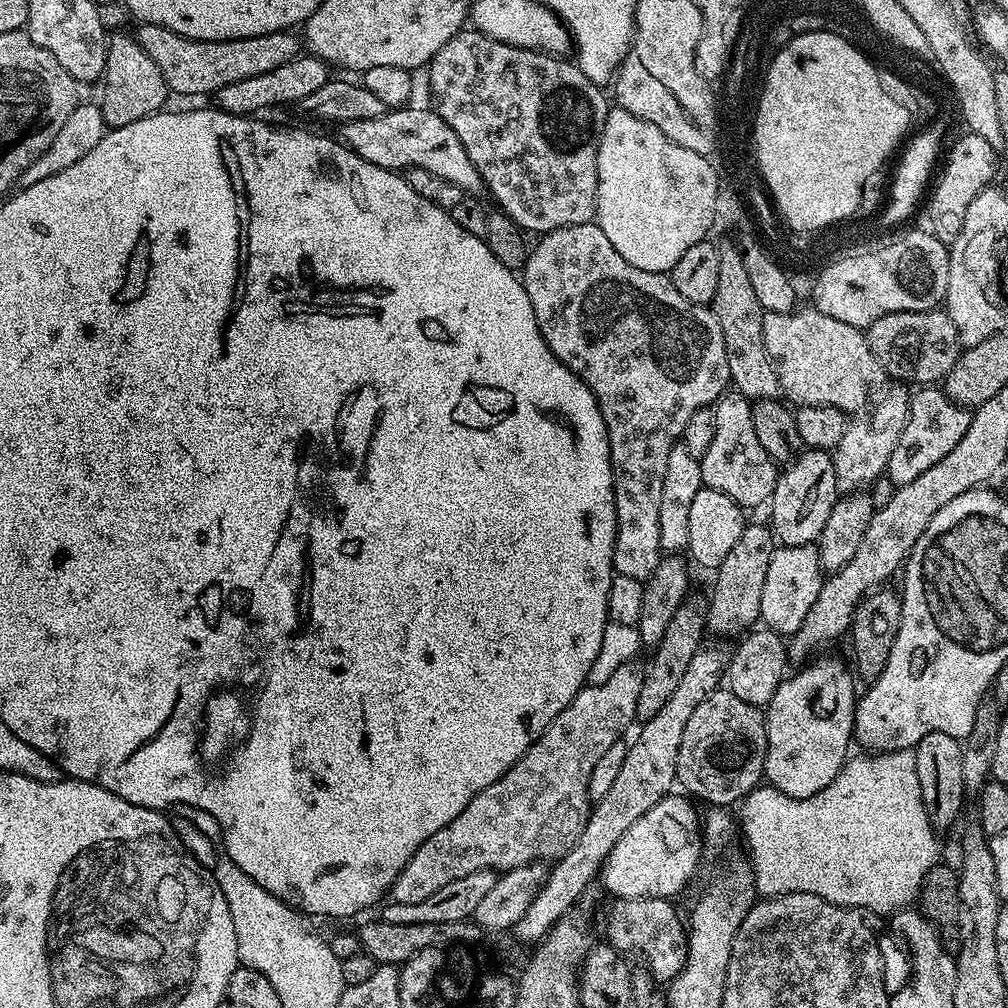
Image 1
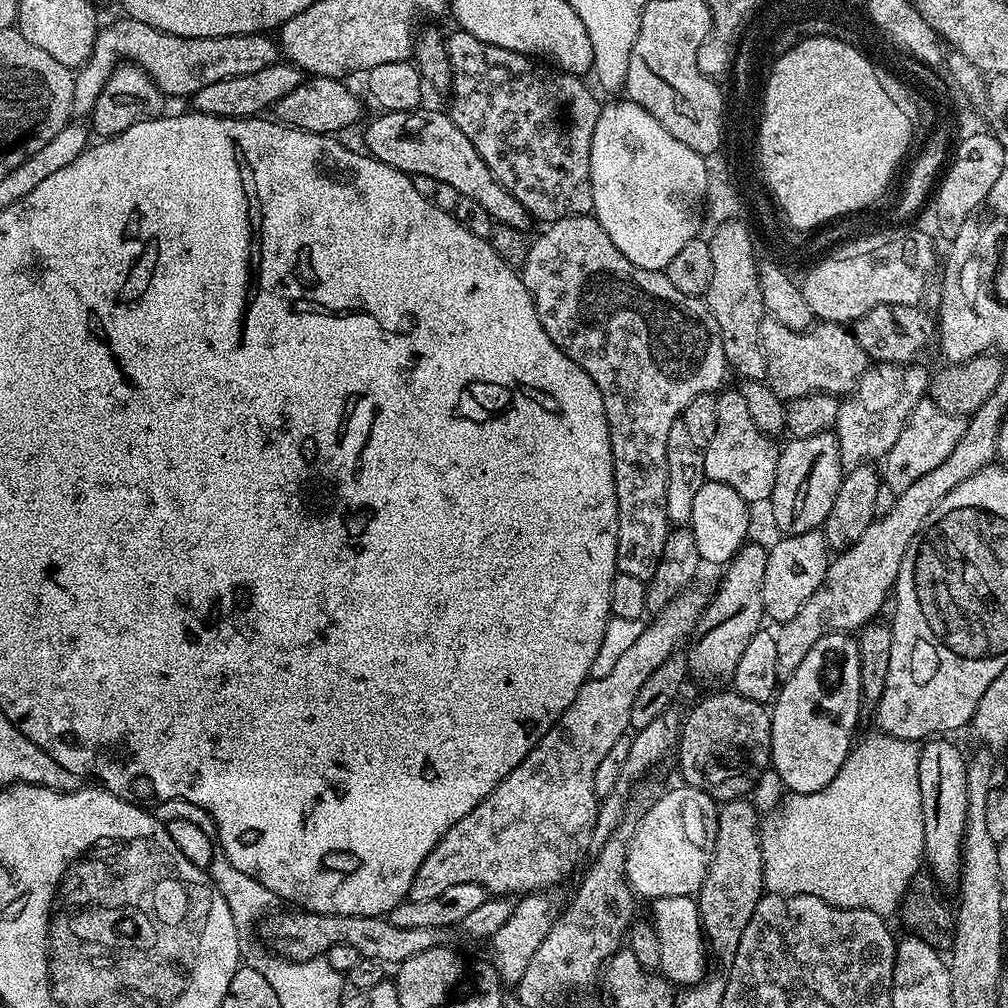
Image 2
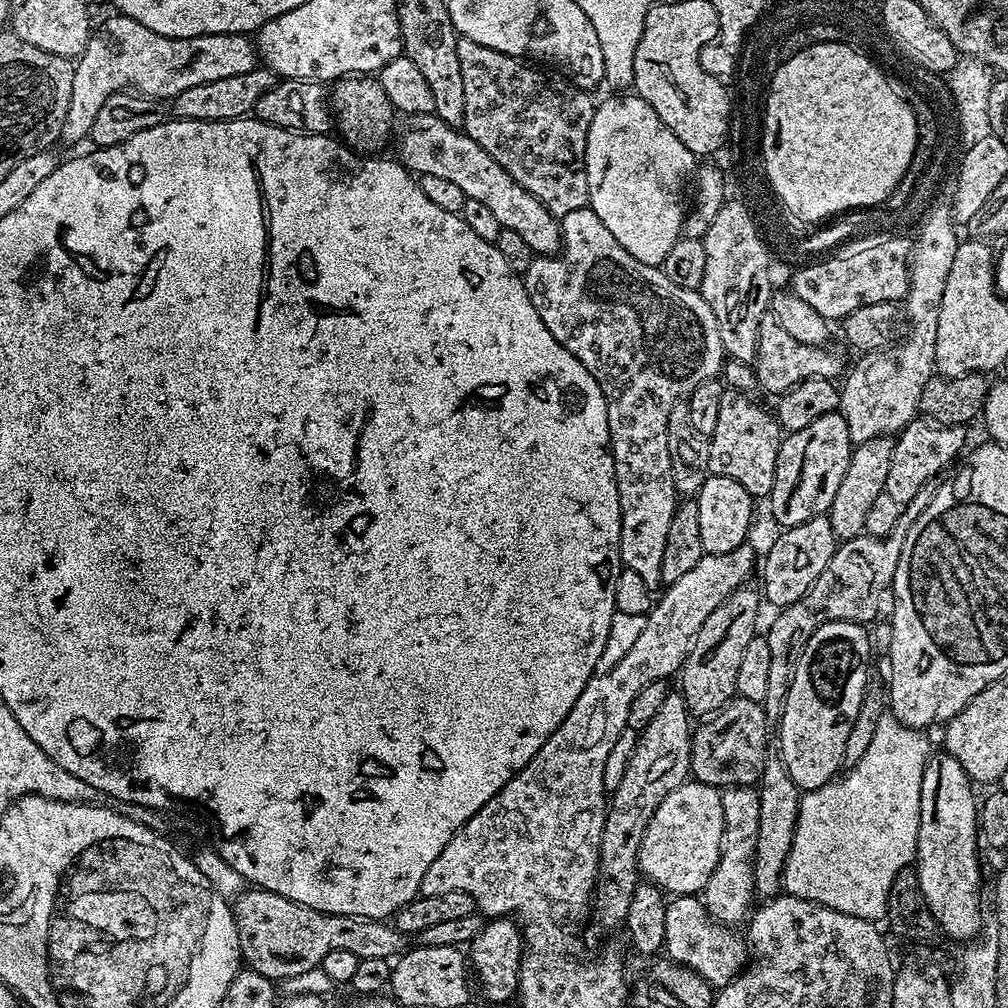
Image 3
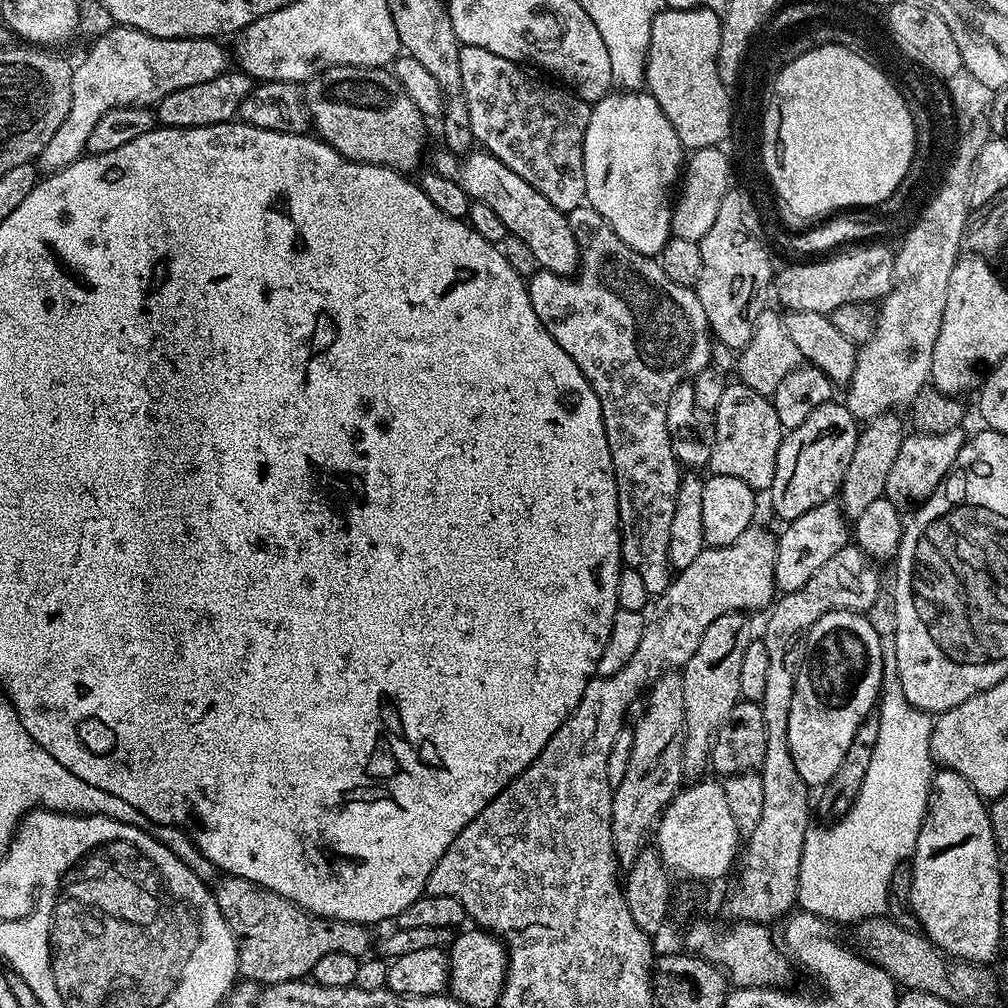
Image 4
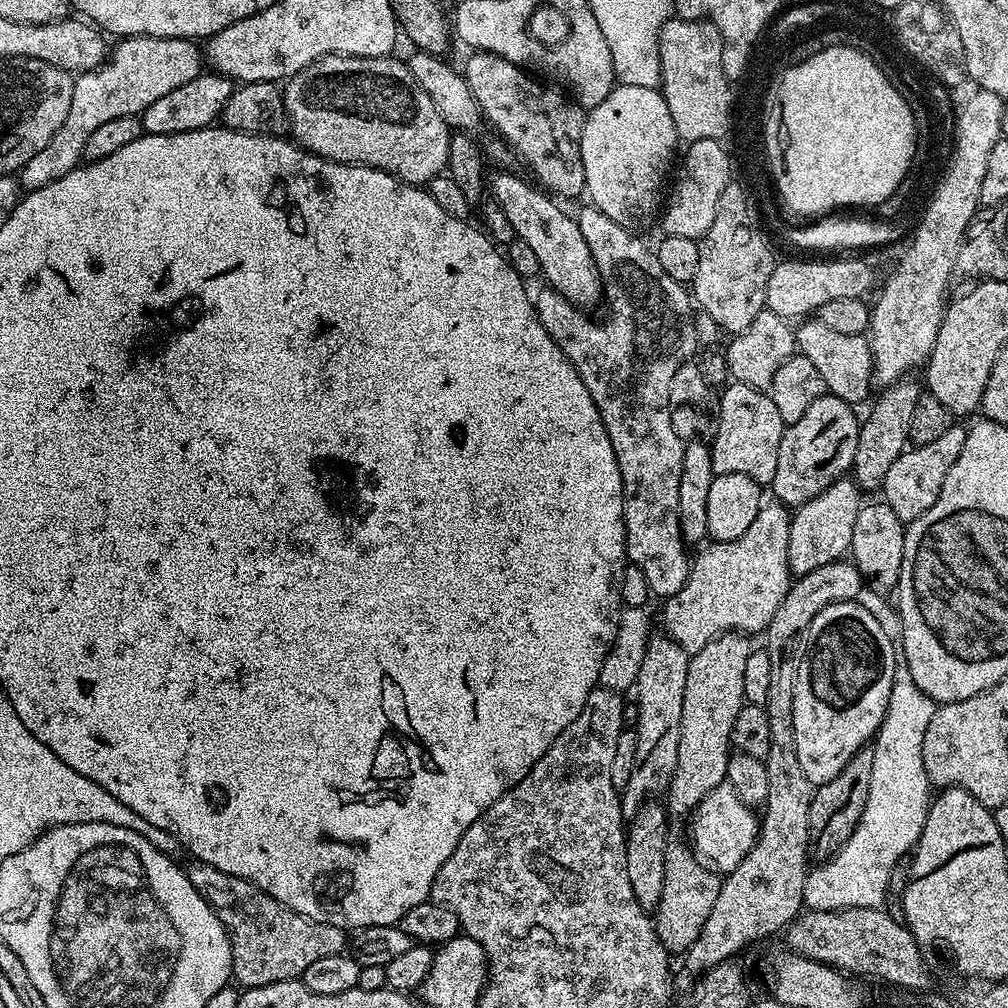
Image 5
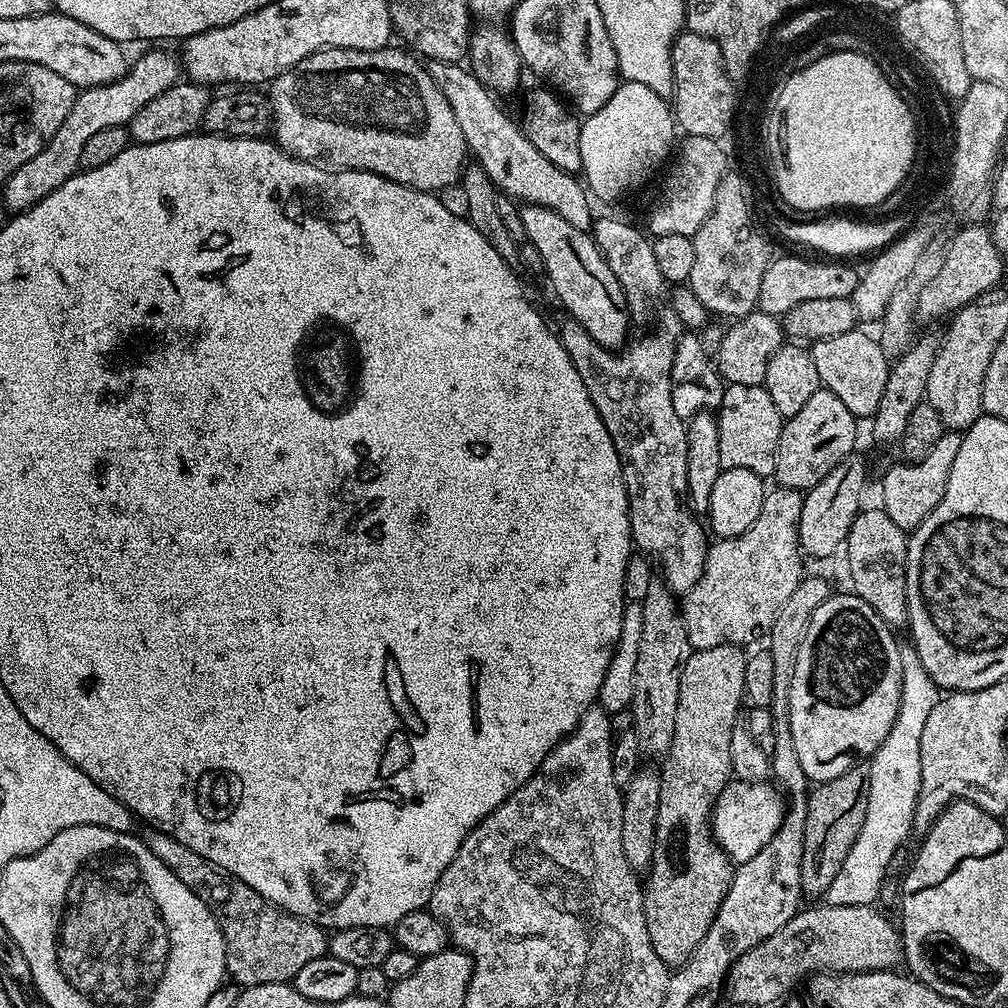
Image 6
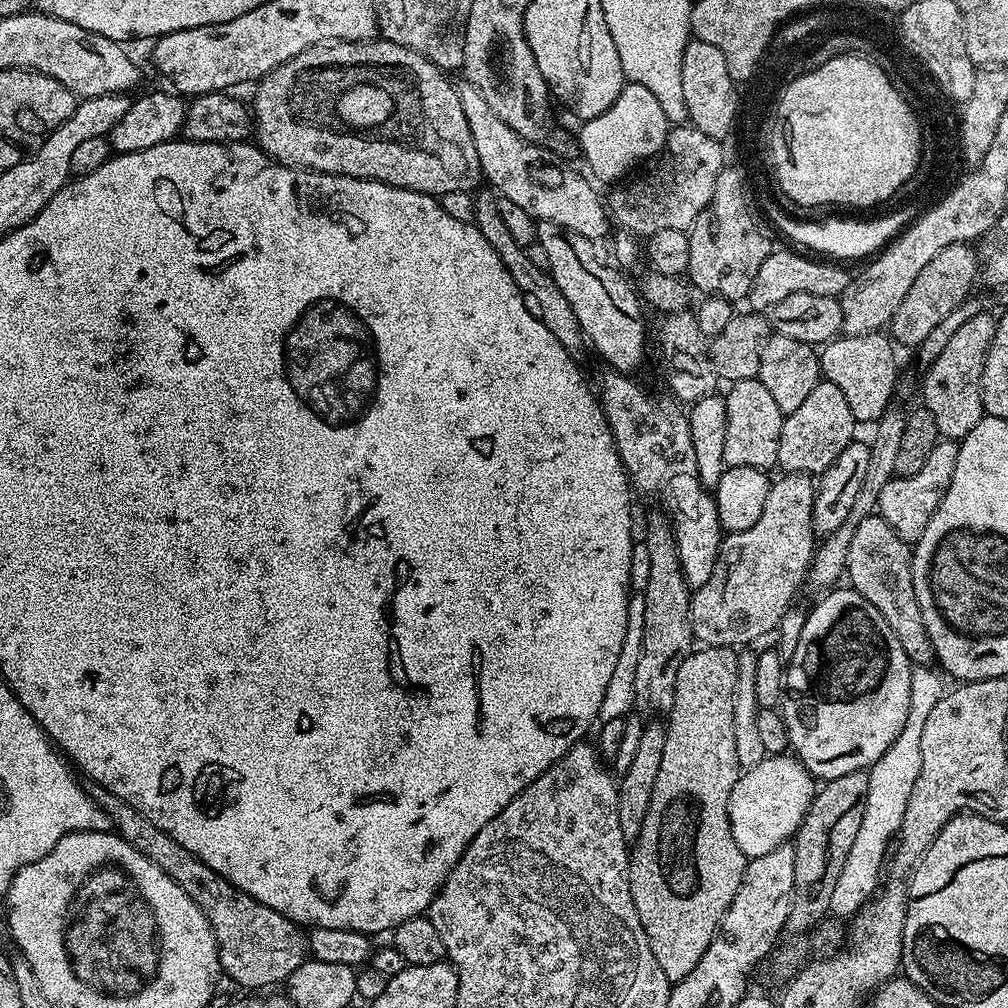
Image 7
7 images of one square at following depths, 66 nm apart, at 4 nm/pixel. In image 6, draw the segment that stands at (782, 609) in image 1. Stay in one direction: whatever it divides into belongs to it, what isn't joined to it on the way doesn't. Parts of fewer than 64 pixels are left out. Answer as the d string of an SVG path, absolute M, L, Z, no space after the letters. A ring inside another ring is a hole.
M859 454L846 457L818 486L807 489L803 493L802 518L800 519L800 550L805 557L832 556L841 551L842 545L850 534L850 526L854 518L862 511L860 499L864 496L864 479L868 476L868 468Z

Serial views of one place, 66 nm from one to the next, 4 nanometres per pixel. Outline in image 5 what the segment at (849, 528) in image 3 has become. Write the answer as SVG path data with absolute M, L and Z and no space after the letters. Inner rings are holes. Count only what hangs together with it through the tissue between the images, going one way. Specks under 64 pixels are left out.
M916 378L896 380L893 384L887 385L881 391L884 393L871 401L873 404L868 417L863 417L858 434L858 450L854 450L850 476L865 493L872 492L875 488L876 491L883 489L890 466L894 466L894 462L898 462L898 458L909 447L910 417L914 415L914 406L918 406L918 398L922 394L921 381L919 384L912 379Z

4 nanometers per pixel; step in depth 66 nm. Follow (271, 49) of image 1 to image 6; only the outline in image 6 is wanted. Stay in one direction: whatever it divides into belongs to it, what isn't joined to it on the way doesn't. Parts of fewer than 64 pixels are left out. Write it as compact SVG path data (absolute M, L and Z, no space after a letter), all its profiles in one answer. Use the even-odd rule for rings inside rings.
M148 52L141 60L131 61L130 67L123 76L119 76L114 82L85 88L77 95L74 106L70 106L70 114L66 114L66 122L58 126L58 134L50 138L50 142L41 152L34 154L30 162L18 166L14 174L10 174L8 180L3 181L4 204L9 208L9 213L26 212L33 208L39 200L46 198L62 182L66 182L71 176L75 176L80 168L80 155L82 146L98 130L127 126L130 118L146 106L146 102L158 98L166 90L170 90L181 79L182 64L168 52Z

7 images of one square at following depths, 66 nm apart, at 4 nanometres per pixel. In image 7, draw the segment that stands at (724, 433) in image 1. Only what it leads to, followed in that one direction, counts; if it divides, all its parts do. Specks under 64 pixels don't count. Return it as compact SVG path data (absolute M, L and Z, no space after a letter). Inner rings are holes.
M759 378L755 380L733 380L731 381L729 392L726 392L724 401L726 402L726 447L722 458L724 459L725 468L734 466L754 466L772 470L777 467L776 459L778 458L778 446L780 445L780 435L784 425L785 412L778 410L778 405L774 398L762 386Z

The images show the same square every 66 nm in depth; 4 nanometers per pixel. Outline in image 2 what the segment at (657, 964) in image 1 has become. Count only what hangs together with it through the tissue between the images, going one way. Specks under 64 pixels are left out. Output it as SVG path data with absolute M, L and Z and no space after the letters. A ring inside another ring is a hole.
M671 896L651 901L650 908L652 908L650 923L658 934L658 947L661 950L659 971L676 986L699 983L706 975L704 967L709 960L706 955L704 927L700 925L699 903L691 896Z

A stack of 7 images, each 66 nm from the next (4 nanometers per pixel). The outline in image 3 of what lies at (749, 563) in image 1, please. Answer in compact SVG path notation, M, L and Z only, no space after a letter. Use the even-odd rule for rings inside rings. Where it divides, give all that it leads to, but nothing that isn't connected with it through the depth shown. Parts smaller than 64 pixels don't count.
M745 586L730 594L730 598L726 598L726 602L702 622L702 630L698 630L692 649L678 673L679 691L693 717L707 718L736 696L738 665L742 663L742 654L750 638L758 635L756 619L760 616L760 604L761 593L757 589L755 592L752 586Z

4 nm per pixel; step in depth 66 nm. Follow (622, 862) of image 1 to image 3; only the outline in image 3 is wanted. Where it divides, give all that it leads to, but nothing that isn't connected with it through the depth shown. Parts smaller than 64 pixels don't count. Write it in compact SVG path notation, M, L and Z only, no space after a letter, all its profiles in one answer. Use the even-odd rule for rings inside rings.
M686 782L678 786L654 810L650 826L640 843L640 872L645 881L672 896L696 896L703 893L710 874L718 866L722 850L721 789L710 784Z

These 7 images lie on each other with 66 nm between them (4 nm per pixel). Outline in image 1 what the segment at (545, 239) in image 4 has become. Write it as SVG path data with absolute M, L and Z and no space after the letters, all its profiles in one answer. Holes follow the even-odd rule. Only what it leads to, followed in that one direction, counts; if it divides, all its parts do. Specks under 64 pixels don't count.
M431 107L394 108L385 110L378 118L366 118L358 122L343 125L343 143L352 151L358 153L366 162L374 162L374 166L407 170L421 168L430 170L430 174L438 174L438 178L446 178L446 182L454 182L466 194L480 194L485 191L484 179L476 169L476 164L470 162L470 154L466 154L466 146L458 142L458 136L440 115Z

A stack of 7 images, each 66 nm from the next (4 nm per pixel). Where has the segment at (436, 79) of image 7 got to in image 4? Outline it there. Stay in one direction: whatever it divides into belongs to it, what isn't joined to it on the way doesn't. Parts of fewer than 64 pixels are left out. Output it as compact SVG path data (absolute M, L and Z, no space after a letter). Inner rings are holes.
M334 66L313 76L302 91L315 135L347 160L377 164L405 174L412 174L419 166L424 156L425 113L414 106L387 67Z

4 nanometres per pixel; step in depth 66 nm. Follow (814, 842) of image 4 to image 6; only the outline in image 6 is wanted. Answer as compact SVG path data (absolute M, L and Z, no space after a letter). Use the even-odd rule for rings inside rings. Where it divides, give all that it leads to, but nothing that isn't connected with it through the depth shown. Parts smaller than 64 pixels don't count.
M911 643L900 644L900 657L902 698L898 718L894 718L890 734L886 734L882 746L878 746L870 758L870 806L866 806L866 822L862 822L862 830L854 846L850 846L850 854L846 854L842 870L838 870L838 878L830 882L826 893L827 903L834 906L871 905L879 897L882 878L886 874L886 866L890 866L890 858L894 858L894 854L905 847L904 839L913 835L914 810L922 778L922 729L926 726L926 718L930 718L930 710L938 706L942 692L930 674L926 674L926 668L922 666Z

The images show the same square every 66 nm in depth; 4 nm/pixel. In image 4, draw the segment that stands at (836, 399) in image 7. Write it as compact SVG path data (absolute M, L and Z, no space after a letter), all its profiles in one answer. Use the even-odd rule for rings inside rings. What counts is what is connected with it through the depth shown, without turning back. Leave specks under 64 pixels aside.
M829 402L818 406L802 426L791 429L780 443L774 482L770 489L772 508L780 522L802 518L806 510L814 510L822 502L833 499L844 481L846 466L854 458L854 446L860 437L860 428L850 414L847 403Z

